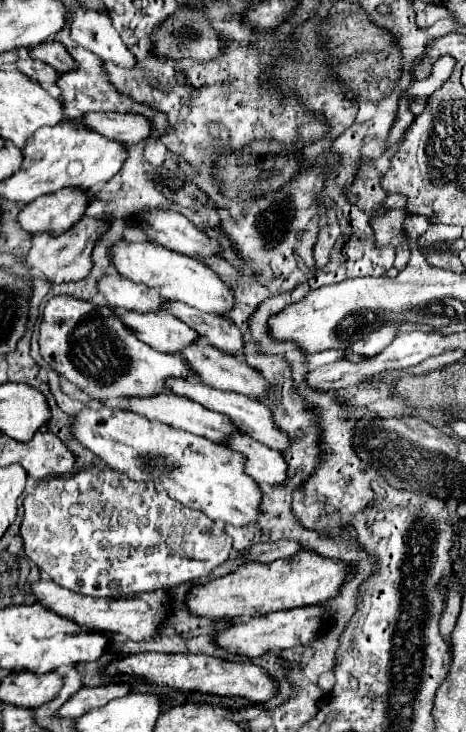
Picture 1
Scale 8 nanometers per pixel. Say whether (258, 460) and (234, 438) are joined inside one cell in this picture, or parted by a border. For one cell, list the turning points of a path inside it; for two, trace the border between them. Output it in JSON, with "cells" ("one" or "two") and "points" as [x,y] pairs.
{"cells":"one","points":[[247,450]]}

